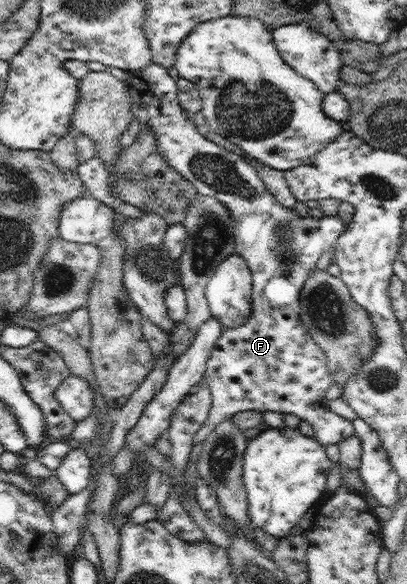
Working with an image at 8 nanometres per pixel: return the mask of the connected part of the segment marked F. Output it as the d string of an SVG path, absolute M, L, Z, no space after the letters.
M152 63L138 71L126 71L125 85L132 99L132 120L140 122L140 129L148 126L154 130L157 137L156 144L159 145L159 151L168 164L188 179L199 195L216 197L220 203L226 205L226 209L234 217L232 233L236 241L236 254L246 260L252 273L250 316L246 318L242 326L222 330L208 357L203 378L210 389L212 407L208 419L197 431L194 443L203 442L220 421L226 421L233 415L246 410L293 413L312 425L315 438L323 446L338 444L343 439L352 437L355 435L352 421L332 412L326 405L324 395L333 383L332 374L326 362L326 354L318 347L314 338L310 336L308 328L300 320L302 287L308 275L312 273L312 269L316 267L316 261L322 257L322 253L337 243L340 234L346 230L347 226L340 221L338 215L318 219L312 216L303 217L294 208L280 204L263 184L256 168L244 161L240 155L230 153L228 149L219 147L203 135L202 129L194 124L192 116L178 102L176 80L170 77L167 69L162 65Z

